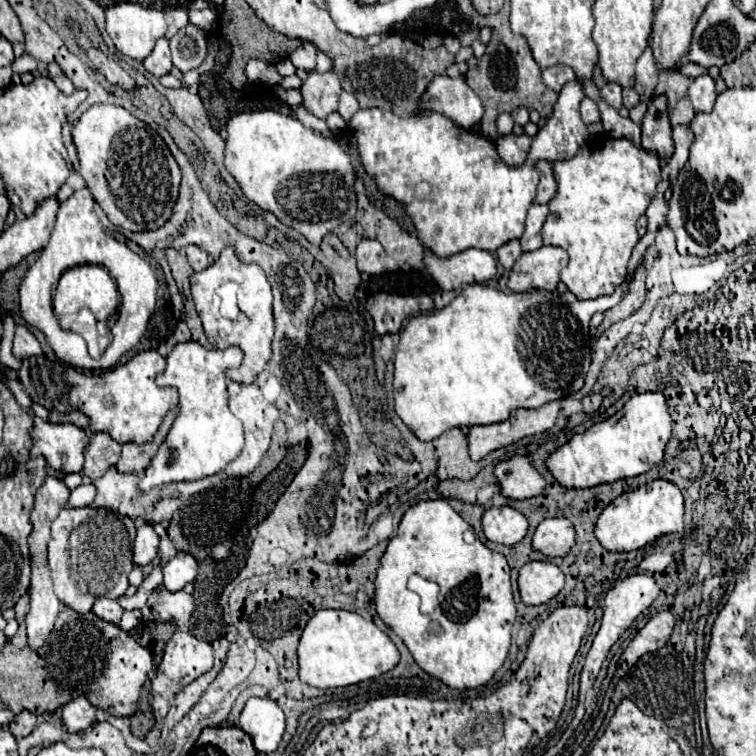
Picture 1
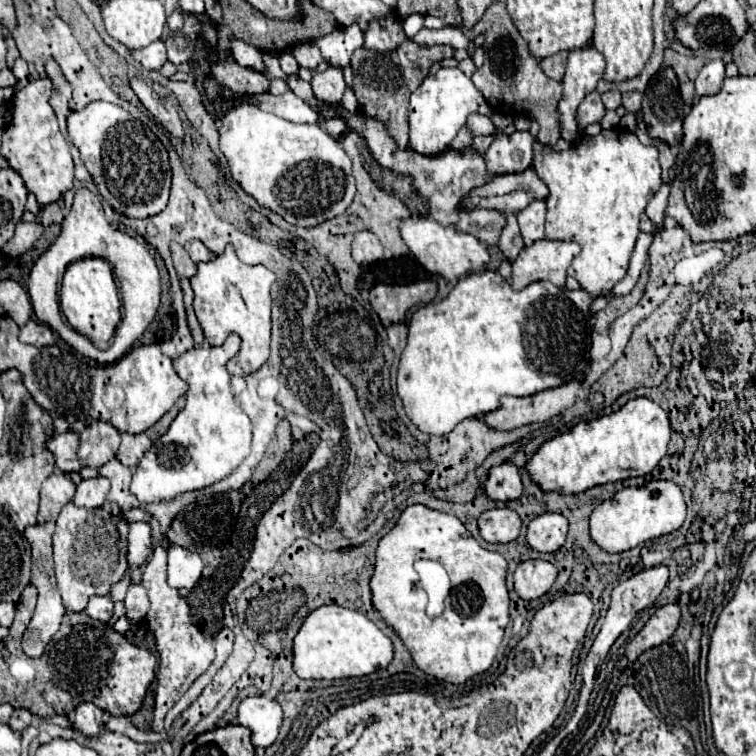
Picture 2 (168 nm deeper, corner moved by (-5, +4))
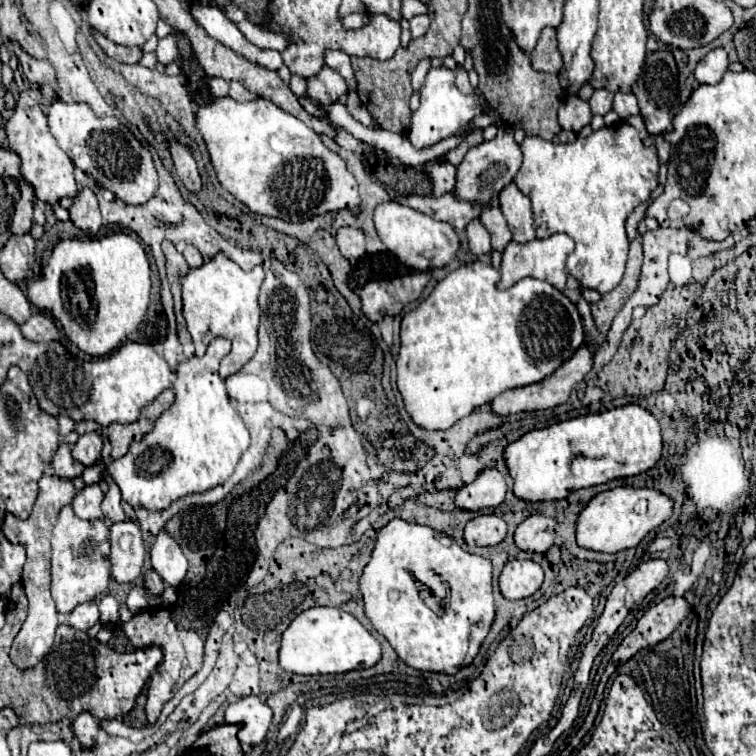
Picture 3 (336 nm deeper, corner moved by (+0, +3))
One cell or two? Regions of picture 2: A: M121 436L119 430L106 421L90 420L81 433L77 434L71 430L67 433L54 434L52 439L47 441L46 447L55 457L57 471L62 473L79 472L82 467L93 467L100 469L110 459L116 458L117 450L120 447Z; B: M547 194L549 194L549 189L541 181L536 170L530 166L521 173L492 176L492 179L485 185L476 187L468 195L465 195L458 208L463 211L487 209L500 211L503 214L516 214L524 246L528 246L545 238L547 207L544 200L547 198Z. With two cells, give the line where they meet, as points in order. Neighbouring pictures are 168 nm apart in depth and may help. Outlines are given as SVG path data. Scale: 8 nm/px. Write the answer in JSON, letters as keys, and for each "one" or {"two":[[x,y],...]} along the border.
{"A":{"two":[[79,434],[77,457],[78,462],[82,466]]},"B":{"two":[[543,200],[532,200],[516,214]]}}

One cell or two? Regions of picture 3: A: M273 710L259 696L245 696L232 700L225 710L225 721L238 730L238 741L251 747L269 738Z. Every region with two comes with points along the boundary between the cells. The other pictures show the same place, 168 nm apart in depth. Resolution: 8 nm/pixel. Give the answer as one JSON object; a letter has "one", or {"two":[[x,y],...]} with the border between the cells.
{"A":"one"}

